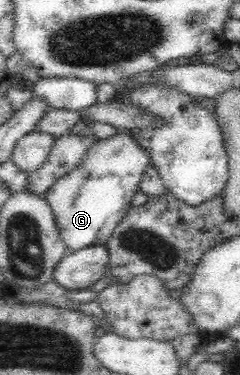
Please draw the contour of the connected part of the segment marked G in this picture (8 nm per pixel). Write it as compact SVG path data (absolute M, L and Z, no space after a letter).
M120 131L109 140L96 140L81 164L69 174L62 176L44 195L53 211L59 236L69 251L87 246L106 244L114 228L130 208L130 201L138 186L141 174L149 169L149 153L141 149L132 134Z

